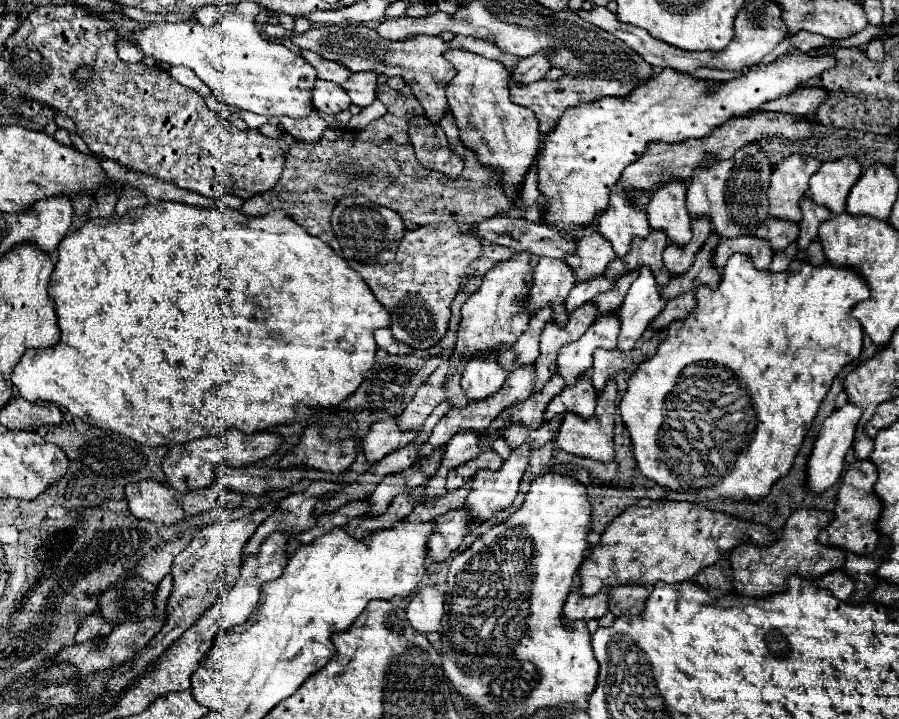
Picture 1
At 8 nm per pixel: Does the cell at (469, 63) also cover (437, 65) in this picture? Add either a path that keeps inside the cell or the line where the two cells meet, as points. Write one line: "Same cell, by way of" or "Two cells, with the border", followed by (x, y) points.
Two cells, with the border (446, 93), (447, 86), (457, 73), (457, 69), (452, 67), (452, 64), (445, 58), (445, 54), (449, 50), (469, 51), (497, 62)

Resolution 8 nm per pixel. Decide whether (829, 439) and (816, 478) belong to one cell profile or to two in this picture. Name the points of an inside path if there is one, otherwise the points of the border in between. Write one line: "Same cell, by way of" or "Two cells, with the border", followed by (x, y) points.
Same cell, by way of (822, 459)

